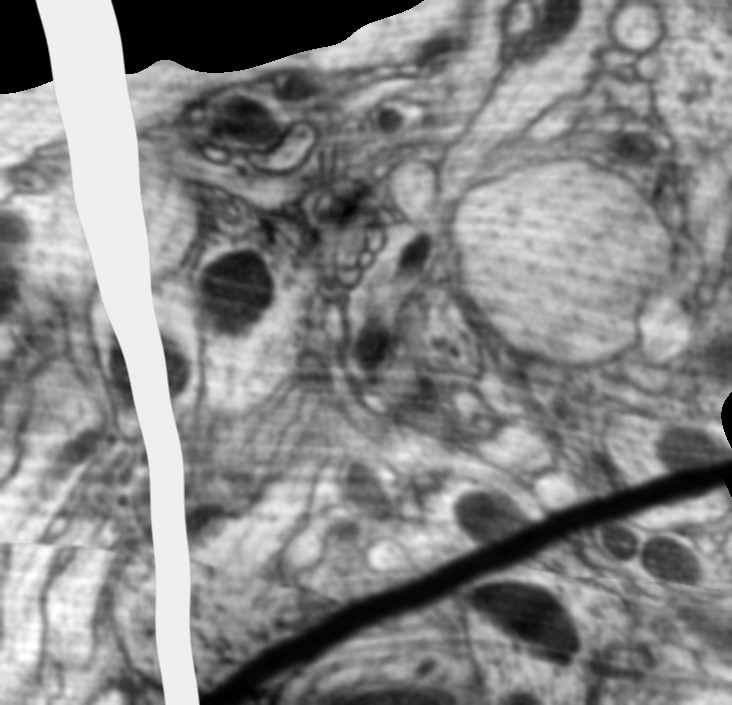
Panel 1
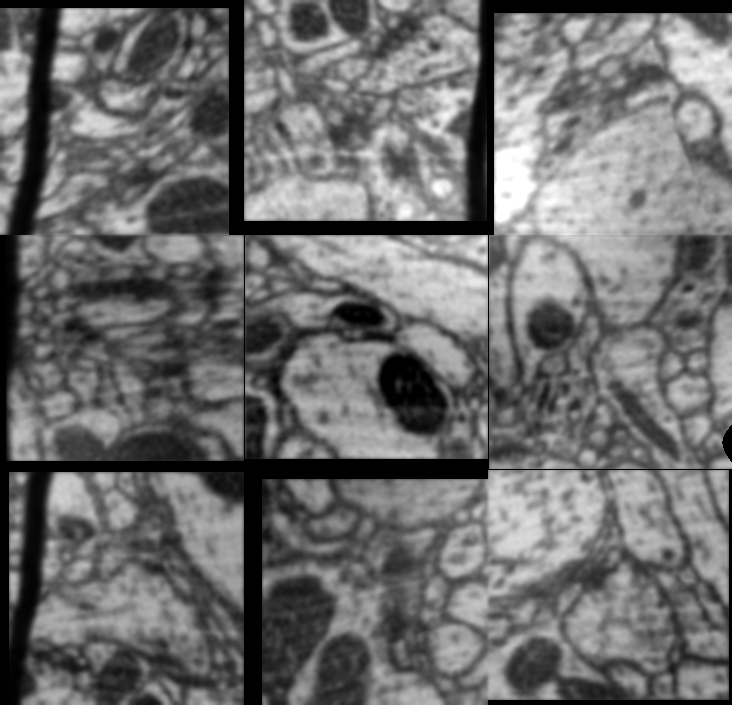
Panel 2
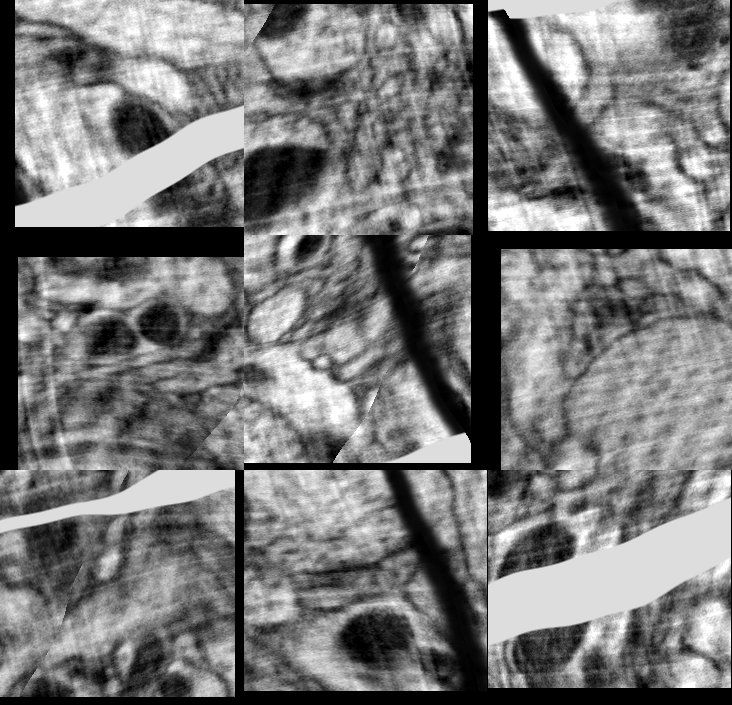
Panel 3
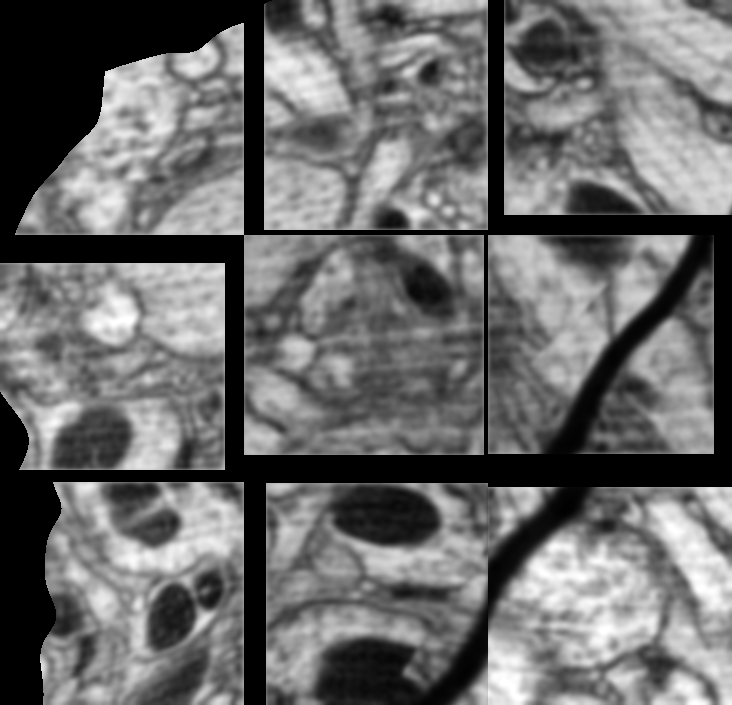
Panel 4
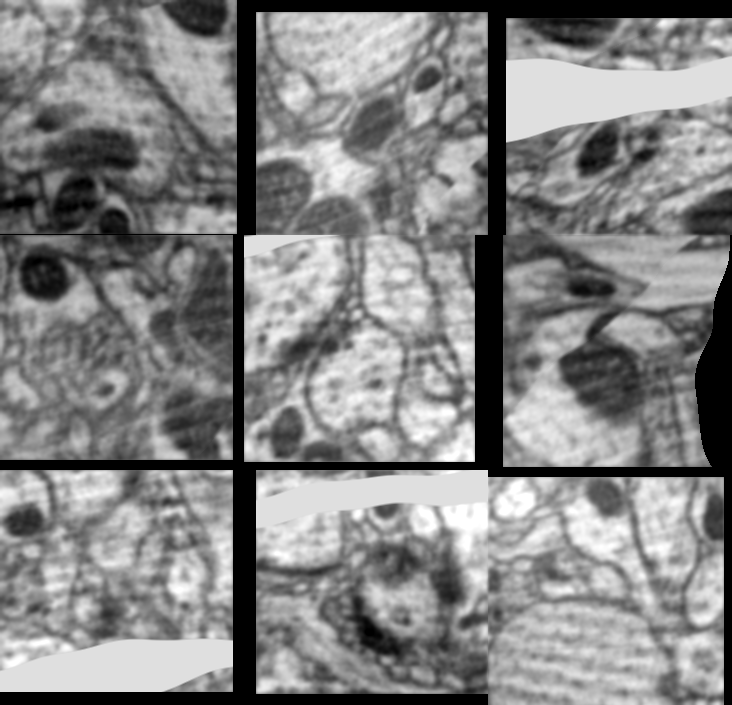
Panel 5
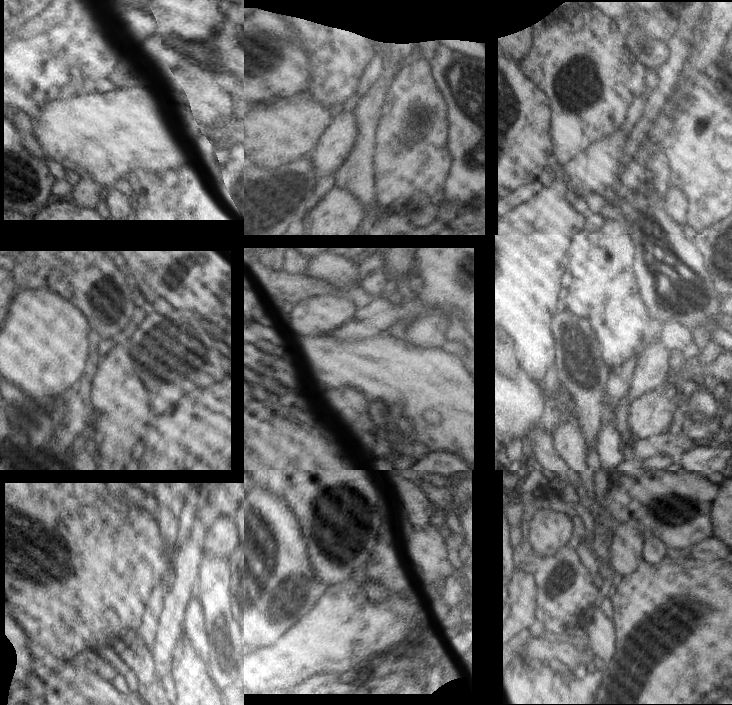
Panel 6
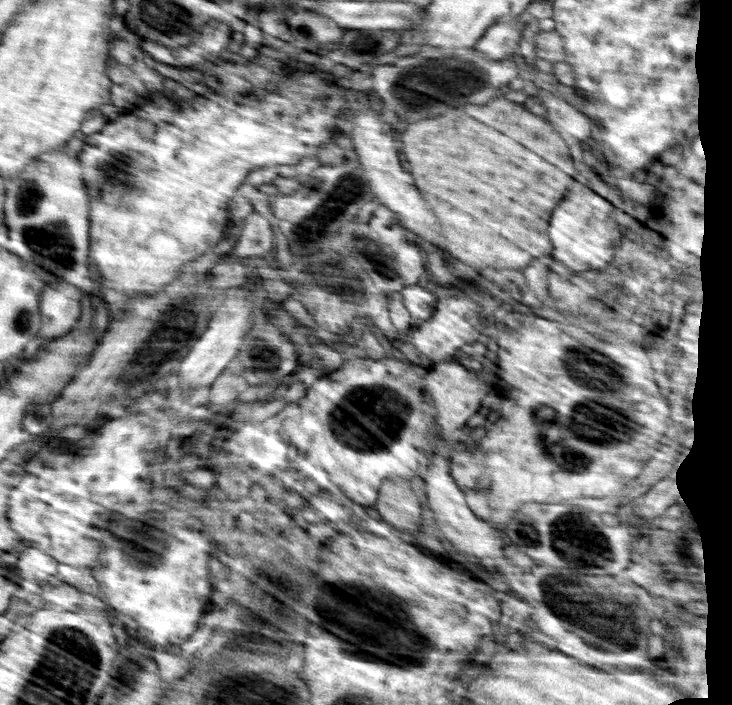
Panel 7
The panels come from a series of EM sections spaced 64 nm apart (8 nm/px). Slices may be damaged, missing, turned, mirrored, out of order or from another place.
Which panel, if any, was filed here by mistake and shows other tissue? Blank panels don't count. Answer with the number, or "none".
6

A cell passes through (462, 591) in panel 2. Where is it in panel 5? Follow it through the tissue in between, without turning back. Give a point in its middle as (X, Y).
(460, 190)

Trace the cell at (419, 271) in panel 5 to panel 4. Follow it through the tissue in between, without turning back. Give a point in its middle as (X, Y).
(712, 580)

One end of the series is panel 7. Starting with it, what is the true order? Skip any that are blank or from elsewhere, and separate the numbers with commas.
7, 4, 1, 3, 2, 5

